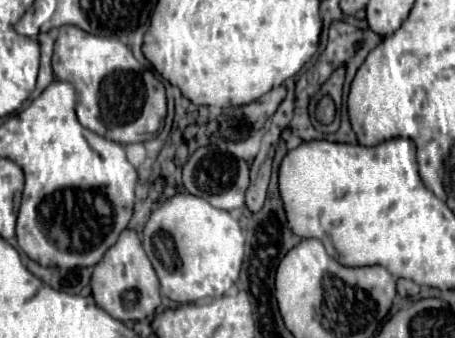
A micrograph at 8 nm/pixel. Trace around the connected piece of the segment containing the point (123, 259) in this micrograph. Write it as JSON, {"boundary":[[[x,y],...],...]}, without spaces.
{"boundary":[[[125,228],[117,244],[113,244],[107,250],[105,258],[93,268],[91,292],[95,304],[99,304],[99,308],[103,308],[115,320],[135,322],[155,314],[155,308],[161,304],[159,278],[155,276],[155,270],[151,268],[151,262],[147,260],[147,254],[143,252],[139,234],[135,230]]]}

